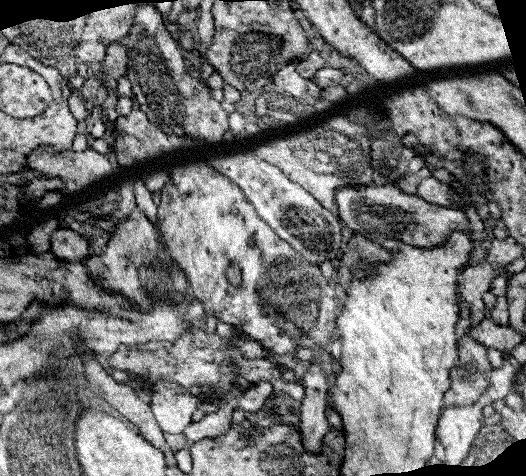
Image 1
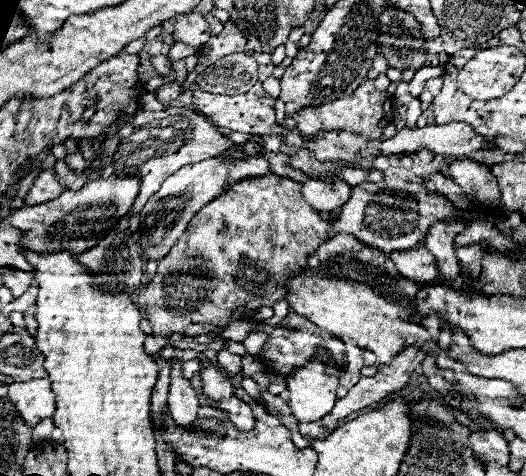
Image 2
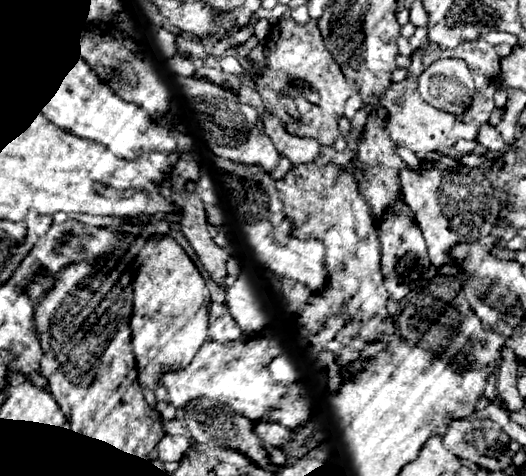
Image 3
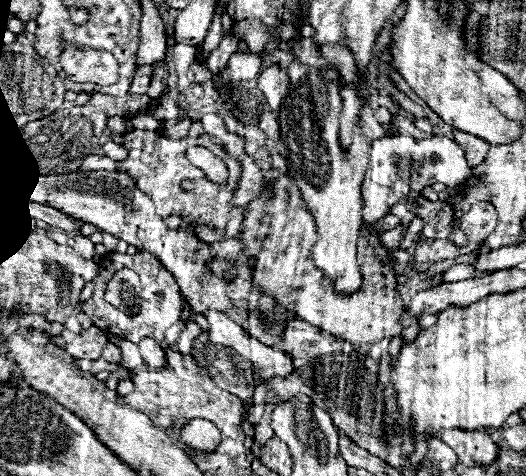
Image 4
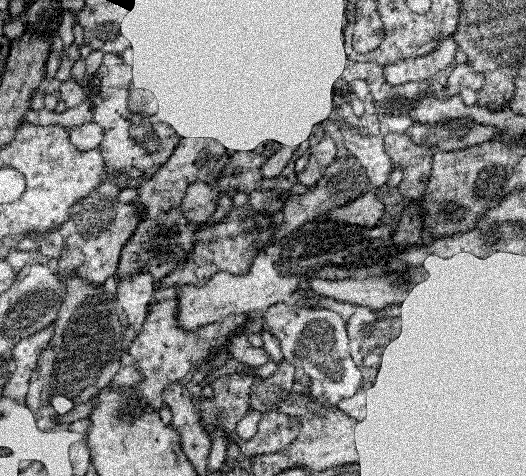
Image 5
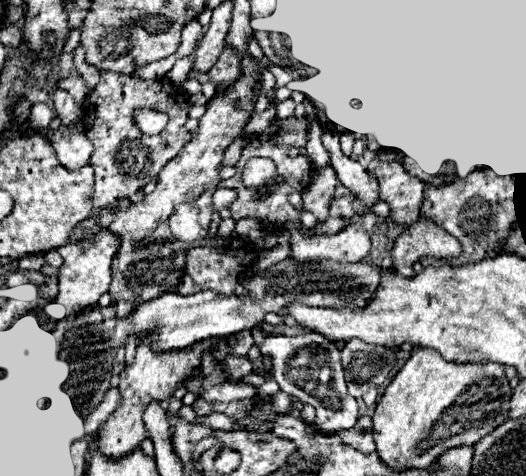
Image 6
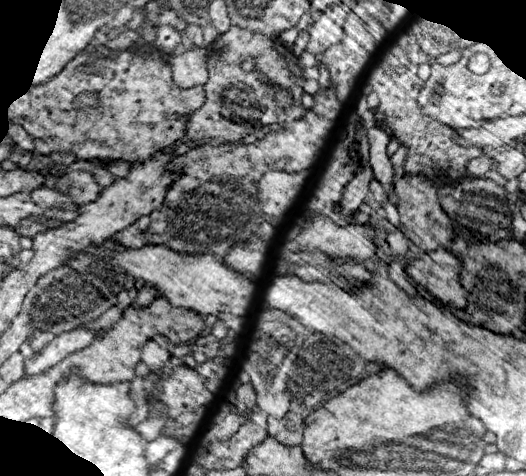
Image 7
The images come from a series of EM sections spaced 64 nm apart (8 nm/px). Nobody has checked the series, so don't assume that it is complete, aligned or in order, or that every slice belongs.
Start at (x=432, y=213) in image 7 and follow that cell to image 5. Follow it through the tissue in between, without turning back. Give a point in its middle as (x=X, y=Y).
(x=416, y=161)

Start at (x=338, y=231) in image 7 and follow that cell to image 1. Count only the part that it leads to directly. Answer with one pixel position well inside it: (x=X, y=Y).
(x=65, y=245)

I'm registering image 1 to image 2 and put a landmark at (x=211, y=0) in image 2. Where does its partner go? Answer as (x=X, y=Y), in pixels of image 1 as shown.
(x=315, y=44)

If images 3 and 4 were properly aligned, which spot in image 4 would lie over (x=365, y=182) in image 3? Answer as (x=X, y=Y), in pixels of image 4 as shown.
(x=232, y=270)

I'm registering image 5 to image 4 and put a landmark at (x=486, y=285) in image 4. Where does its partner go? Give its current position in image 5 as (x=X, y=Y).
(x=204, y=465)

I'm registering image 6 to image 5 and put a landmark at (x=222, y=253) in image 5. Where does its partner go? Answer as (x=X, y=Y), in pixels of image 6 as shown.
(x=213, y=269)

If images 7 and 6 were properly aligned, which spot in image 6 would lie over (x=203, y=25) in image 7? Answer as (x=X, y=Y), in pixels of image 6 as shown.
(x=69, y=83)

